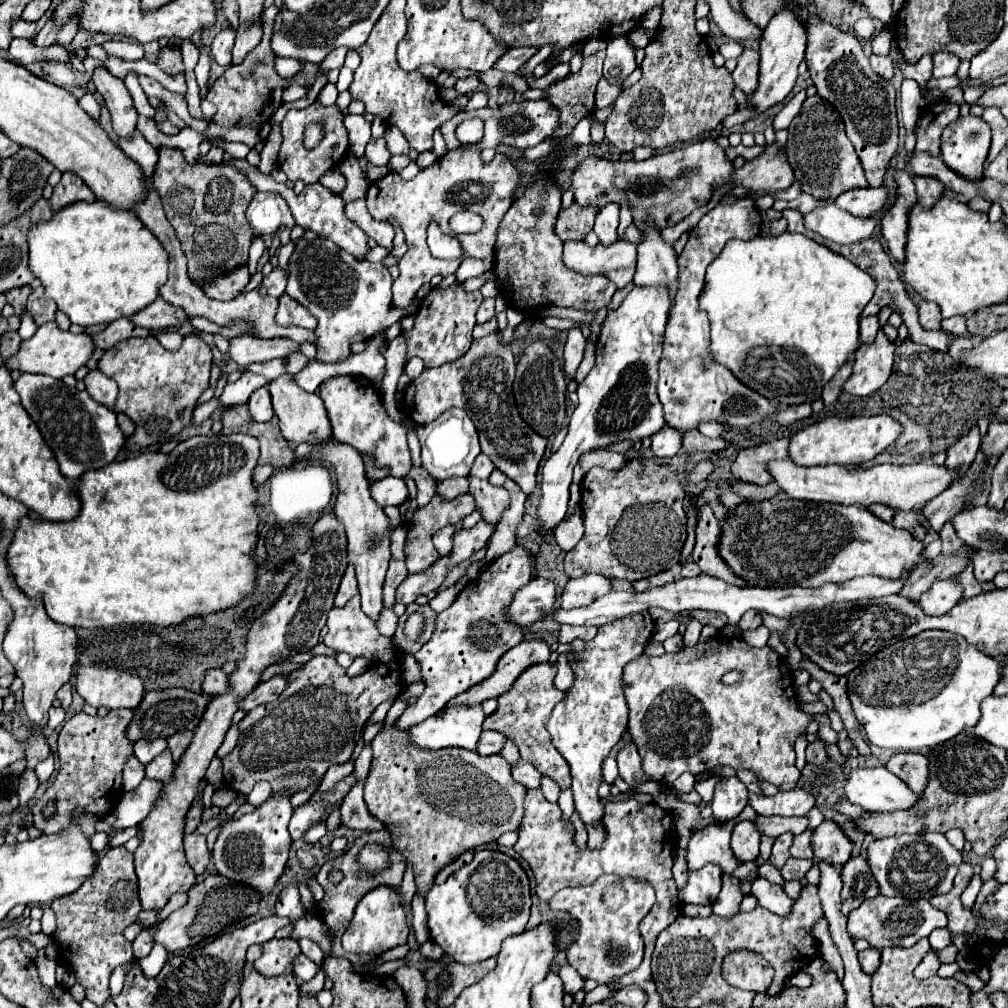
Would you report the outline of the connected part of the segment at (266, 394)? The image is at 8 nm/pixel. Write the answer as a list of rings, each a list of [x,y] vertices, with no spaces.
[[[258,389],[254,391],[254,395],[250,395],[248,401],[250,407],[250,415],[254,421],[270,421],[274,417],[274,409],[272,409],[272,401],[270,401],[270,391],[268,389]]]

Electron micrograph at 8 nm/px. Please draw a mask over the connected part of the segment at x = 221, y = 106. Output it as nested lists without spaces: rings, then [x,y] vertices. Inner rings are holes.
[[[271,5],[262,12],[263,36],[262,43],[246,55],[246,59],[240,65],[232,65],[226,69],[226,73],[212,85],[210,95],[206,97],[218,107],[218,113],[214,115],[214,123],[224,127],[234,125],[252,125],[256,123],[256,111],[276,111],[282,103],[282,91],[288,87],[288,83],[274,71],[274,55],[270,51],[272,29],[279,10]]]

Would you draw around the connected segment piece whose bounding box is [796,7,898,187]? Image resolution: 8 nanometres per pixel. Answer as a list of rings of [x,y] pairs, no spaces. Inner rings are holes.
[[[798,7],[796,17],[806,27],[806,65],[812,73],[812,81],[822,99],[832,103],[844,125],[846,135],[852,141],[870,187],[880,187],[890,167],[890,159],[898,147],[898,119],[896,119],[896,93],[888,79],[882,79],[862,51],[858,37],[840,31],[838,27],[822,21],[818,15],[810,15],[804,7]]]

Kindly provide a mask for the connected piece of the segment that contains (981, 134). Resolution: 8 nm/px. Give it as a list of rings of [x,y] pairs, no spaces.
[[[966,115],[952,121],[942,133],[942,161],[964,179],[982,179],[990,149],[990,127],[982,117]]]

